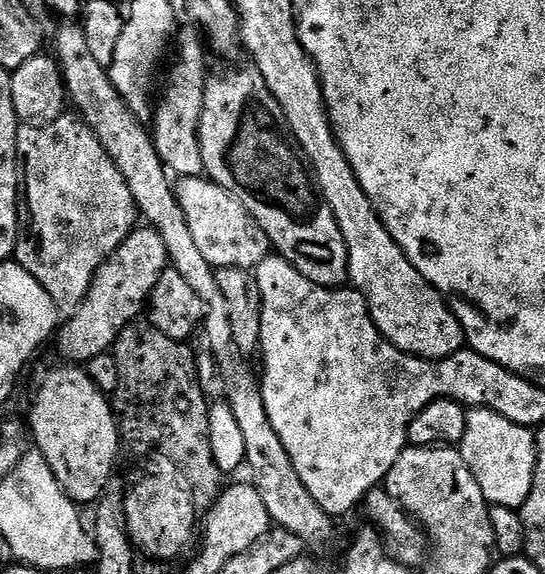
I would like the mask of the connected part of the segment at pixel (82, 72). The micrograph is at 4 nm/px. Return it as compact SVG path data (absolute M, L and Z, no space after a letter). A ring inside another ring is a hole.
M64 23L64 26L58 29L55 30L57 33L54 55L63 75L67 100L76 104L75 112L94 131L98 143L102 143L106 155L110 155L114 167L122 171L122 179L126 179L126 187L130 187L130 195L134 195L137 214L143 220L145 217L148 220L145 222L156 229L158 235L162 235L171 268L176 269L178 275L182 275L182 279L186 279L186 283L197 293L198 299L202 299L202 337L204 333L205 339L208 340L207 352L216 360L222 391L224 389L228 395L226 402L234 413L239 430L242 431L243 442L246 443L245 462L247 468L252 468L250 481L256 486L258 495L262 495L262 503L266 503L269 522L273 526L290 531L290 535L298 535L298 539L302 539L302 543L309 550L330 544L334 518L322 507L318 507L314 495L306 491L306 483L298 479L298 471L294 471L294 463L290 463L290 455L286 455L286 447L282 447L282 439L278 439L278 431L270 427L270 415L266 415L266 403L262 399L257 374L256 377L252 374L251 367L244 362L247 360L232 344L229 308L226 307L226 299L218 288L216 270L210 263L206 263L206 259L198 252L190 227L186 224L186 215L176 198L170 174L164 168L156 145L152 142L151 132L146 128L145 122L136 118L130 107L126 107L122 95L118 95L110 79L106 66L94 60L83 24Z

